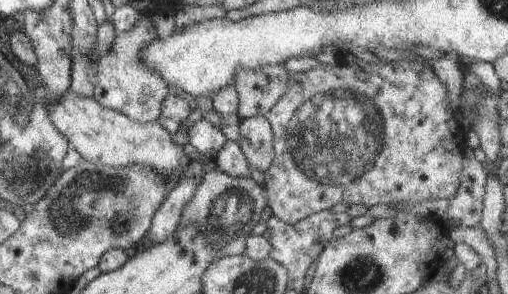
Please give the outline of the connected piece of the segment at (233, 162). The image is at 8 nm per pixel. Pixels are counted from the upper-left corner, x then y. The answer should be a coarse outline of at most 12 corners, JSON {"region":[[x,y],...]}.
{"region":[[227,140],[214,160],[201,155],[191,144],[183,149],[189,159],[209,171],[231,178],[251,178],[251,165],[239,145]]}

